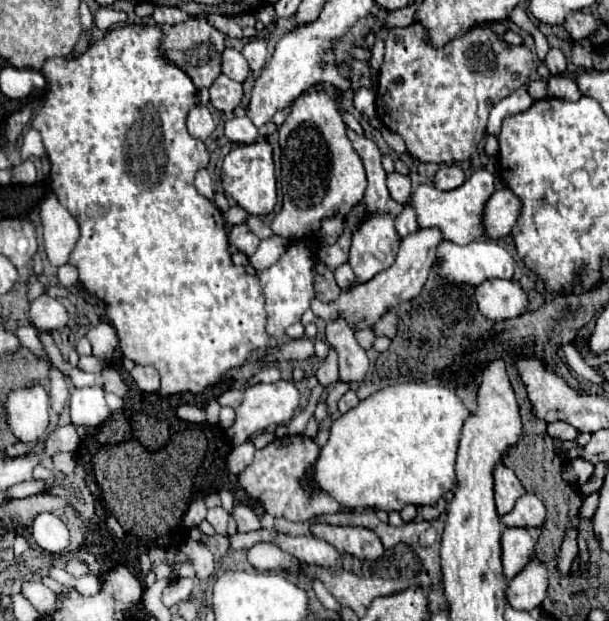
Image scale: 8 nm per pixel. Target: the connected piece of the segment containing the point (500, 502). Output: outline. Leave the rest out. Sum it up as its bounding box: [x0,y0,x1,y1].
[494,464,524,516]

